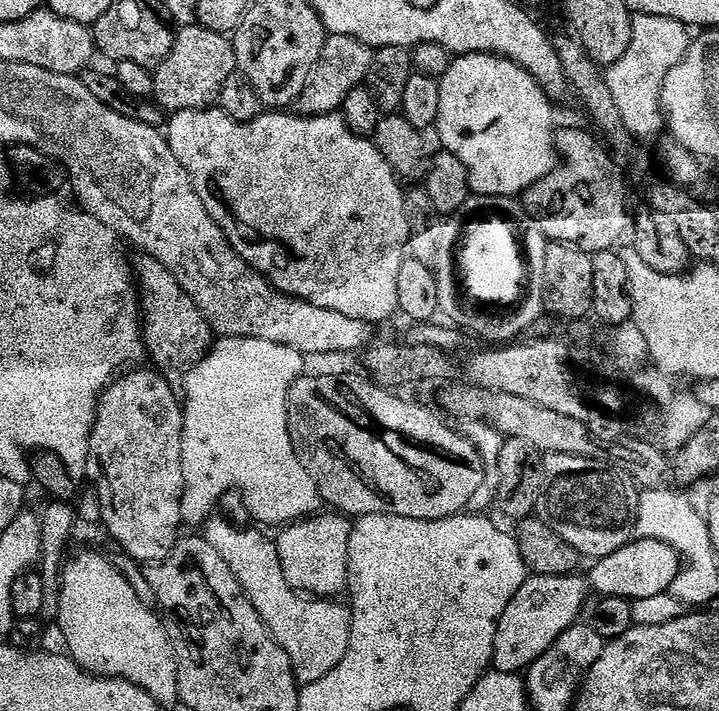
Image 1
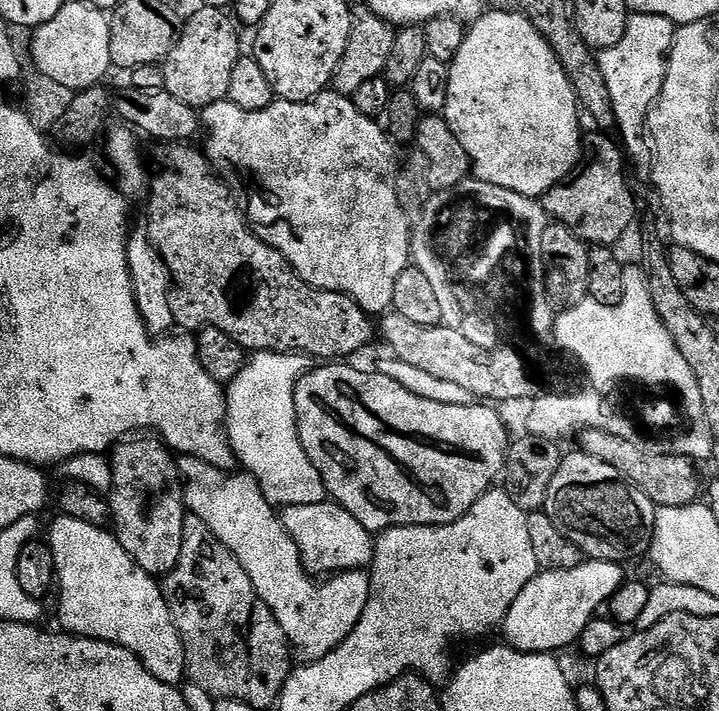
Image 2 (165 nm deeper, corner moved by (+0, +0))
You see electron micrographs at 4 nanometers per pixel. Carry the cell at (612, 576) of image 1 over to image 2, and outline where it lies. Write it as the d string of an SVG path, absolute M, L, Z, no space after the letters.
M588 558L570 570L537 572L534 579L526 582L526 586L522 586L522 594L518 594L518 598L514 598L514 606L510 606L510 610L506 614L502 625L503 643L519 652L547 652L549 654L559 653L559 648L568 648L571 644L573 647L579 641L582 630L586 630L589 622L599 613L596 611L599 608L601 611L607 605L608 599L626 583L624 568L623 563L615 560Z

